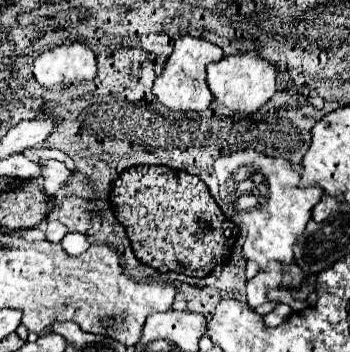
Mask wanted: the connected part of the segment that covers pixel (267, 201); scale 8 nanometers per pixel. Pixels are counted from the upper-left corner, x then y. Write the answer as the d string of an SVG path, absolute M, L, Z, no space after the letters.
M241 150L229 156L219 156L213 164L221 190L221 210L237 212L247 224L247 242L243 244L243 256L255 260L261 268L267 262L281 262L283 270L293 264L293 244L311 220L311 208L321 200L323 190L319 186L299 188L299 174L287 158L265 156L255 150Z

